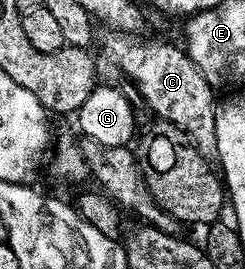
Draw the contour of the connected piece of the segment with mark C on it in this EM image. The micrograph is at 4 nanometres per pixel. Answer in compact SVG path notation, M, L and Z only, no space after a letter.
M114 37L110 47L114 50L114 55L118 58L118 63L122 66L122 71L127 75L129 82L134 85L142 95L142 102L148 108L158 114L159 120L165 121L179 127L181 131L189 137L194 148L202 155L214 157L218 154L218 142L216 141L216 106L215 88L210 86L209 81L204 77L204 73L200 73L200 69L196 69L196 65L190 60L189 55L181 46L173 47L170 43L161 43L158 39L138 39L142 37L130 37L125 43L125 38Z

